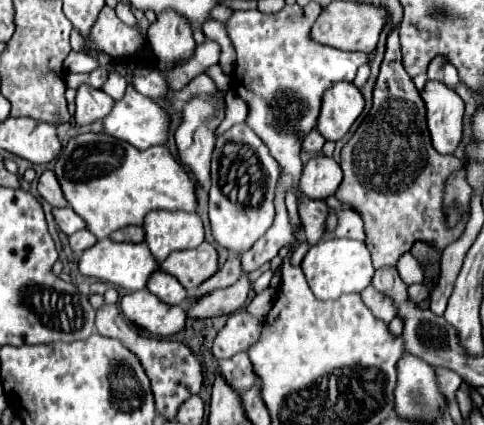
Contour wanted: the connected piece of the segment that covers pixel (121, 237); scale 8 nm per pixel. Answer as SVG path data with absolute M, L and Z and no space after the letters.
M126 226L122 230L116 230L110 238L114 242L142 242L144 240L144 228L142 226Z

